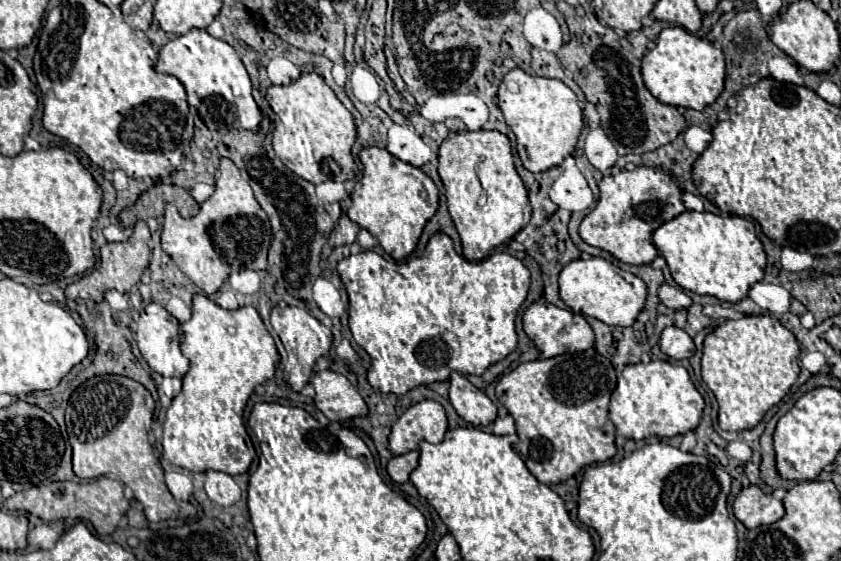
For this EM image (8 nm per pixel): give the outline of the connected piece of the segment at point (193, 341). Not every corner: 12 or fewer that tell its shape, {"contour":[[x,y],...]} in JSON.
{"contour":[[194,296],[162,456],[244,474],[244,406],[280,354],[254,306]]}

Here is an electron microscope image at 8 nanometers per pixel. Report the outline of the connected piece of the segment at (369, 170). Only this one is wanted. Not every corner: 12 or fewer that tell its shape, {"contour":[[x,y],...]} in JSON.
{"contour":[[364,148],[348,218],[394,260],[416,248],[438,188]]}

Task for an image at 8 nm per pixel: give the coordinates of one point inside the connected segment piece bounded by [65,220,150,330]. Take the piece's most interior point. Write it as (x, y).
(121, 264)

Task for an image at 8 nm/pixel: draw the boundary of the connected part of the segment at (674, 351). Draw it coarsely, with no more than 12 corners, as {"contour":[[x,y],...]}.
{"contour":[[668,326],[660,334],[660,350],[674,360],[696,352],[682,328]]}

